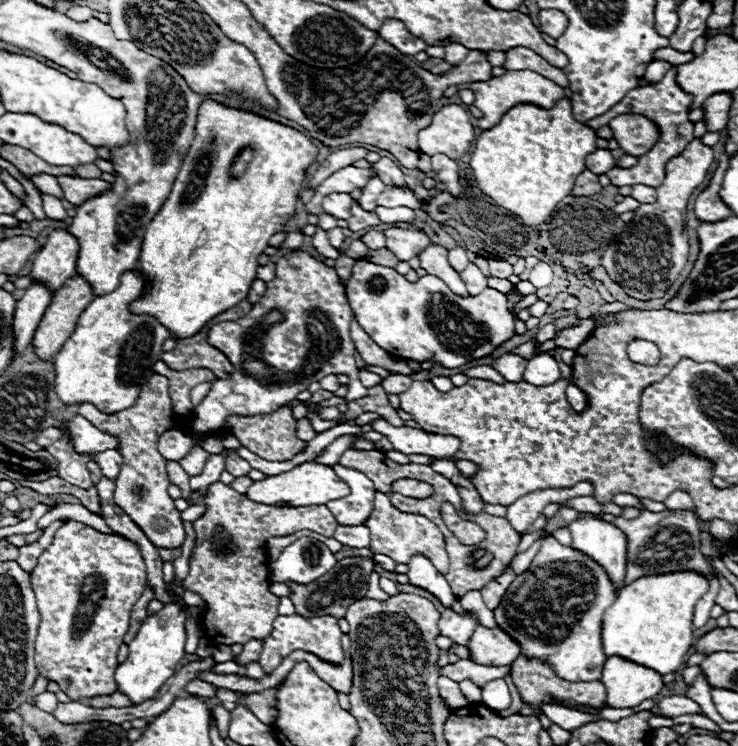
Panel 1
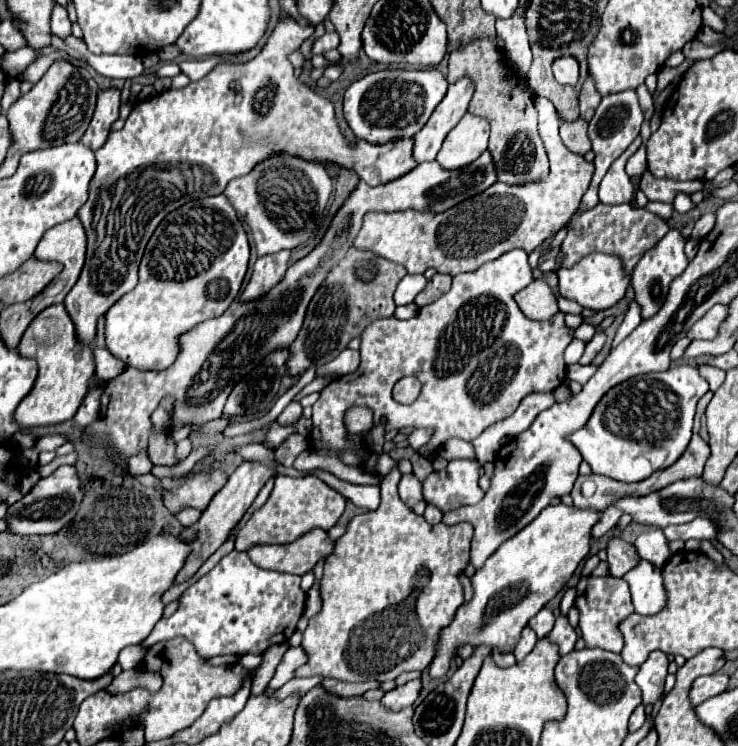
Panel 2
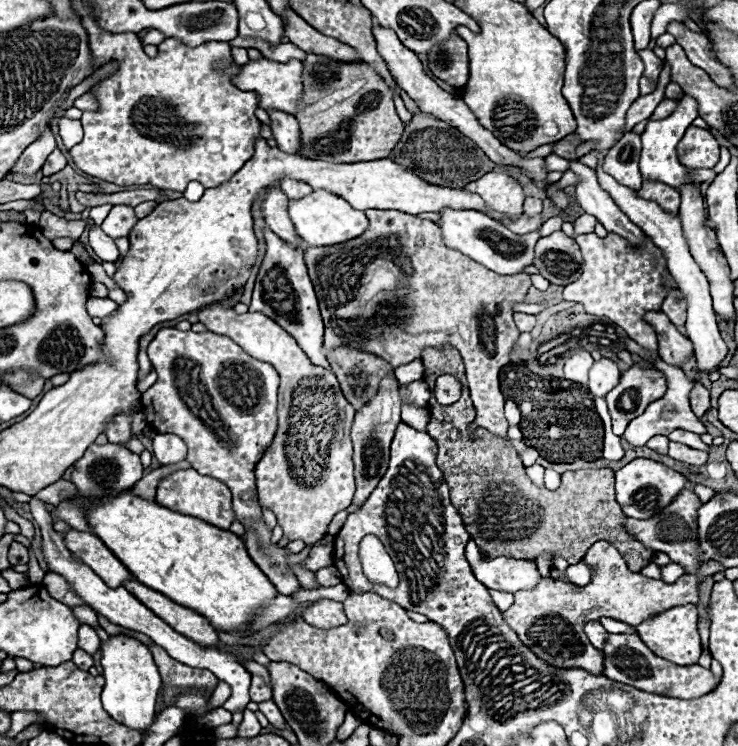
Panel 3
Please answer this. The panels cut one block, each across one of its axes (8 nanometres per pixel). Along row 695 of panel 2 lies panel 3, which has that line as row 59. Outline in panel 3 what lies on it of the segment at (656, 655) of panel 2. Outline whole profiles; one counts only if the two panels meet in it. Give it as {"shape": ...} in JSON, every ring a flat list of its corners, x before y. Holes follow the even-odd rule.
{"shape":[[644,48,644,50,638,50,640,58,644,60,644,76,650,80,650,82,658,82,658,74,662,70,662,60,650,50,650,48]]}

